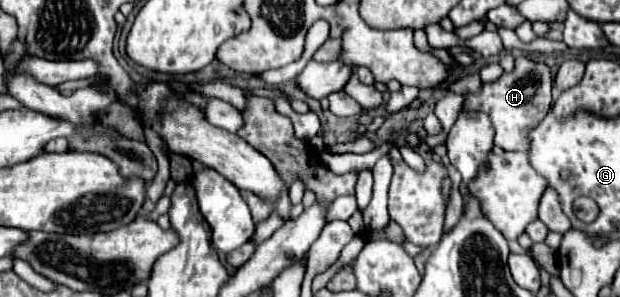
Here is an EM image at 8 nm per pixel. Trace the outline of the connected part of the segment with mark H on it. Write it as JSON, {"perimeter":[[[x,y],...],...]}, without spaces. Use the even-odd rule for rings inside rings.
{"perimeter":[[[516,57],[514,69],[502,73],[492,83],[482,83],[478,93],[468,93],[464,97],[464,113],[486,113],[494,125],[496,137],[494,145],[504,151],[526,151],[528,131],[534,129],[552,107],[552,71],[546,63],[534,63],[526,57]]]}

